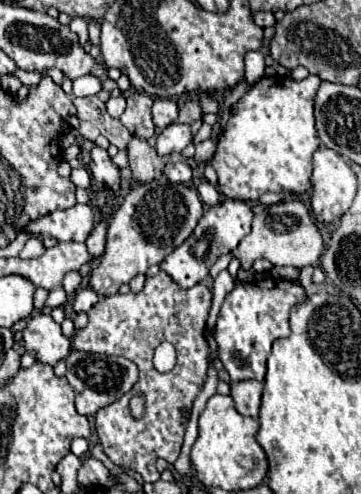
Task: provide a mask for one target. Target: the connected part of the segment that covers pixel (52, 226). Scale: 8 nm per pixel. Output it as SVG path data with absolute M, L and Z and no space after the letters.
M75 204L69 210L57 210L27 226L29 232L43 232L61 242L85 242L93 228L93 210L89 204Z

